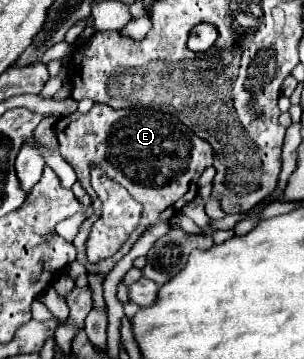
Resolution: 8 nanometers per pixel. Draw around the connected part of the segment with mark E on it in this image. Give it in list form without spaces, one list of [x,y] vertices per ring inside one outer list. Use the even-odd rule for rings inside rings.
[[[93,104],[89,112],[73,112],[65,118],[59,118],[55,122],[55,132],[59,140],[59,152],[61,156],[73,166],[77,180],[81,182],[83,190],[93,200],[93,216],[89,216],[73,240],[73,246],[77,248],[77,260],[87,268],[87,272],[109,272],[115,262],[119,262],[135,244],[135,240],[157,220],[161,220],[161,214],[167,208],[183,208],[187,202],[191,202],[197,196],[197,180],[203,174],[207,166],[213,164],[213,150],[209,142],[195,136],[185,124],[181,124],[177,118],[147,110],[147,108],[131,108],[131,110],[113,110],[105,104]],[[89,166],[99,166],[105,170],[105,174],[111,180],[117,180],[121,186],[129,190],[129,194],[143,204],[141,222],[135,228],[135,232],[129,236],[129,240],[121,246],[121,250],[97,264],[87,262],[85,258],[85,240],[89,236],[91,224],[97,218],[97,196],[89,184]]]

